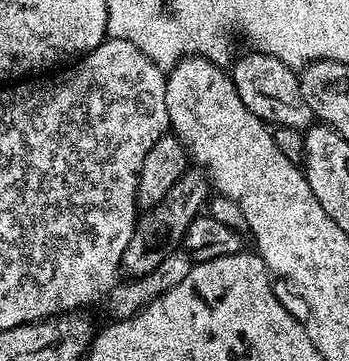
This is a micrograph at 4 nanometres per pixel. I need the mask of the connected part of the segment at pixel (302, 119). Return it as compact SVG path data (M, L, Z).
M248 50L248 53L238 57L236 65L234 64L235 60L231 65L230 75L238 90L238 98L242 98L242 103L246 105L246 110L250 110L250 114L277 129L280 127L307 130L313 127L314 117L310 106L306 106L306 98L302 98L297 69L270 54L255 50Z

